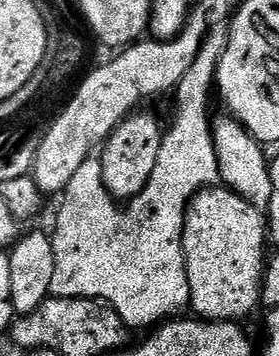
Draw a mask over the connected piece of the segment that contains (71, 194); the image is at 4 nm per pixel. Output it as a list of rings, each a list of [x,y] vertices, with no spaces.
[[[225,24],[215,25],[213,29],[211,29],[210,33],[204,39],[204,43],[200,47],[200,55],[196,55],[196,63],[192,63],[192,67],[188,67],[188,72],[184,75],[184,79],[180,79],[180,83],[178,84],[178,88],[173,90],[172,98],[174,97],[174,118],[170,121],[170,129],[165,130],[162,146],[160,147],[160,155],[156,159],[156,167],[152,170],[152,175],[148,179],[148,183],[144,187],[144,191],[140,191],[140,195],[136,195],[135,197],[130,198],[129,201],[125,202],[125,204],[121,205],[116,203],[116,199],[107,189],[104,187],[104,183],[102,182],[102,162],[98,159],[91,159],[89,161],[85,161],[84,163],[80,163],[80,168],[77,169],[76,175],[72,175],[72,183],[68,183],[68,187],[60,194],[60,201],[62,201],[62,206],[58,209],[58,222],[55,223],[54,229],[52,228],[52,240],[54,243],[54,254],[56,255],[56,271],[52,275],[52,287],[50,288],[51,294],[56,297],[89,297],[92,301],[102,301],[106,305],[110,305],[116,311],[116,315],[120,315],[120,319],[122,322],[126,324],[127,330],[134,331],[134,329],[146,329],[149,330],[151,327],[157,327],[171,319],[178,319],[183,316],[182,312],[187,312],[190,309],[190,288],[188,287],[188,275],[186,274],[186,260],[184,259],[184,255],[182,254],[182,231],[180,228],[180,223],[185,221],[186,219],[186,208],[190,205],[190,199],[195,197],[202,189],[208,189],[219,184],[220,178],[218,175],[218,160],[216,159],[216,147],[214,146],[214,131],[212,128],[212,117],[209,117],[210,113],[210,93],[212,97],[212,90],[216,85],[216,76],[218,74],[218,64],[220,63],[220,59],[224,55],[224,51],[228,47],[228,43],[230,42],[230,34],[228,32],[227,26]]]

